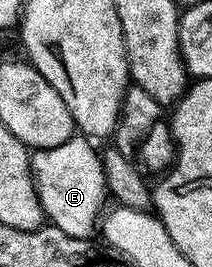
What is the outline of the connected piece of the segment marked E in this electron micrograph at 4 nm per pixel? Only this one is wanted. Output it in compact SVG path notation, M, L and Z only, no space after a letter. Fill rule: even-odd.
M75 135L67 139L67 143L59 143L59 147L36 150L29 159L44 216L50 224L72 238L88 240L93 235L92 232L96 232L105 197L107 201L101 153L93 150L93 145L92 140Z

